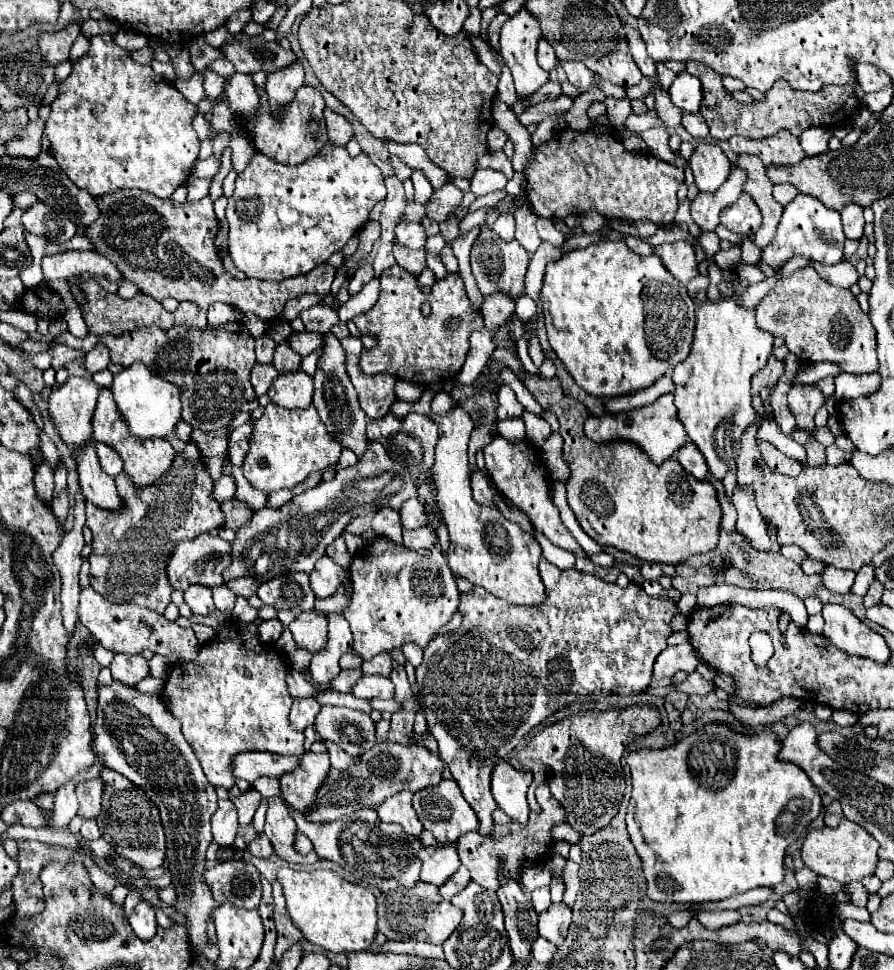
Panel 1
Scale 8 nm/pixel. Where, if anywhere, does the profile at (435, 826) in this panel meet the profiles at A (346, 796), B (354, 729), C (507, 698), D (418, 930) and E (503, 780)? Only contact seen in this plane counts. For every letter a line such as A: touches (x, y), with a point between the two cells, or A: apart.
A: touches (428, 785)
B: apart
C: touches (467, 802)
D: apart
E: apart

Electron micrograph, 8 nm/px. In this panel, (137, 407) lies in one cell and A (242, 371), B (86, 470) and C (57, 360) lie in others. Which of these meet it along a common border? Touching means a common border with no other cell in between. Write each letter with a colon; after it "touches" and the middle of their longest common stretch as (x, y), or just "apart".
A: touches (162, 378)
B: apart
C: apart

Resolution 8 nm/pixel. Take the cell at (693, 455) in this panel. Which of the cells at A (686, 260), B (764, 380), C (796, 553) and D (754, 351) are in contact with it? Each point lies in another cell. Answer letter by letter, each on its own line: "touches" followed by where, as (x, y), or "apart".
A: apart
B: apart
C: apart
D: touches (701, 453)

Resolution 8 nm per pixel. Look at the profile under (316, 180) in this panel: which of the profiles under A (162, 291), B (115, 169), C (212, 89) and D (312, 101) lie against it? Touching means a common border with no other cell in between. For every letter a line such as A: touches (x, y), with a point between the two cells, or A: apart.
A: touches (284, 278)
B: apart
C: apart
D: touches (289, 164)

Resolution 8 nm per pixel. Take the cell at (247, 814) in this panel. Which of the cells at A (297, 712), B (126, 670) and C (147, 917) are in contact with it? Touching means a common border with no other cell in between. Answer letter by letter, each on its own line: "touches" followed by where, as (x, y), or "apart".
A: apart
B: apart
C: apart

